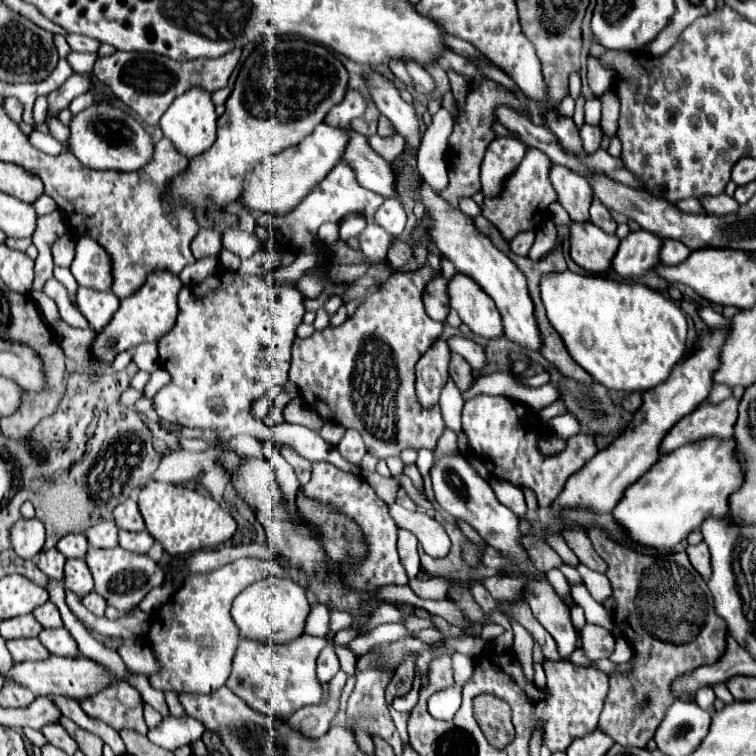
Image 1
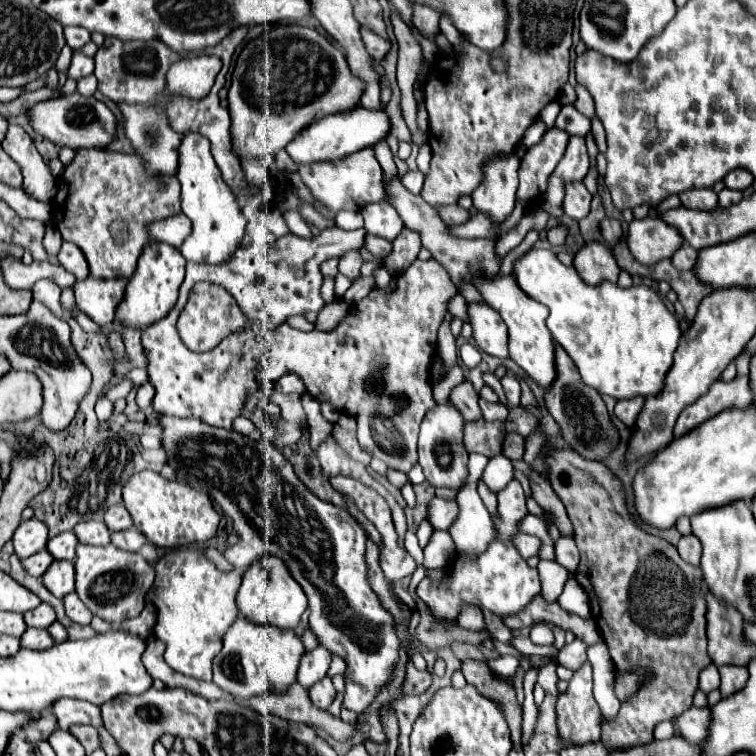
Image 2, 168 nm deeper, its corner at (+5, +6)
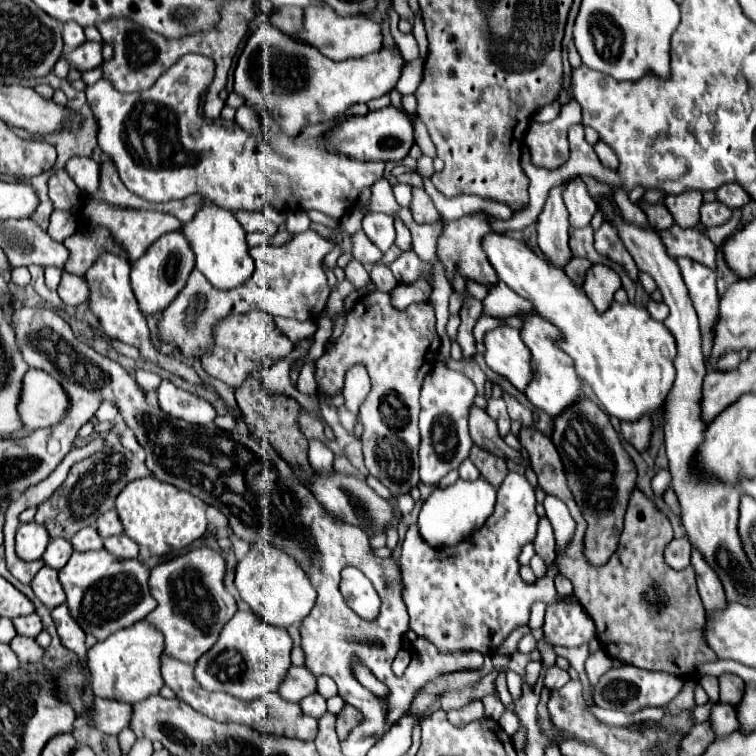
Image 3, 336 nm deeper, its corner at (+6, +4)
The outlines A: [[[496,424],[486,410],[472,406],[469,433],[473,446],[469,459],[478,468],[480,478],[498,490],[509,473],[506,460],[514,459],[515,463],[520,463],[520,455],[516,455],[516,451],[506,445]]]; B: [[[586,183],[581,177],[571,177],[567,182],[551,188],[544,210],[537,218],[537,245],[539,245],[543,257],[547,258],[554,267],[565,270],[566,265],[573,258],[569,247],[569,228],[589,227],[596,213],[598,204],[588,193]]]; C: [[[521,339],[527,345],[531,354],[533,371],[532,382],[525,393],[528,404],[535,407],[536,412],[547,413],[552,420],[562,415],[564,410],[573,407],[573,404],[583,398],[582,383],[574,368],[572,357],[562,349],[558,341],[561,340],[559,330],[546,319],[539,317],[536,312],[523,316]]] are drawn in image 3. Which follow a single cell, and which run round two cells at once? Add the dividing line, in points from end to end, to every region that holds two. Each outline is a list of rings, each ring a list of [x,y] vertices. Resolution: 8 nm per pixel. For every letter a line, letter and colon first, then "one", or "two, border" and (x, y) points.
A: two, border (473, 444), (476, 443), (481, 448), (505, 460)
B: two, border (564, 183), (562, 199), (568, 214), (568, 222), (571, 225)
C: one

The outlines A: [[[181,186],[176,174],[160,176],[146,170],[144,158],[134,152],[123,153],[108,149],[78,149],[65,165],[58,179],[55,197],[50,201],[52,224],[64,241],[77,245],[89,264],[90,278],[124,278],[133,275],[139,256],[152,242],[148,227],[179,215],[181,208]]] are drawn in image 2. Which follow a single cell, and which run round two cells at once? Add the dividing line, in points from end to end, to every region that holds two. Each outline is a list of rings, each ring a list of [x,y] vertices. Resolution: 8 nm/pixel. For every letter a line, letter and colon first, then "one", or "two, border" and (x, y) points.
A: one

